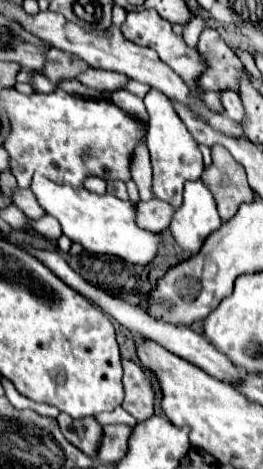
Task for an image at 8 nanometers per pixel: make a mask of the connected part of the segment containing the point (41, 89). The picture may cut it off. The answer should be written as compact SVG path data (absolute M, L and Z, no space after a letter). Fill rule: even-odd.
M33 73L33 81L31 86L33 87L35 92L39 93L48 93L48 92L53 92L55 91L55 86L51 83L50 86L50 81L45 78L44 76L38 74L38 73Z

